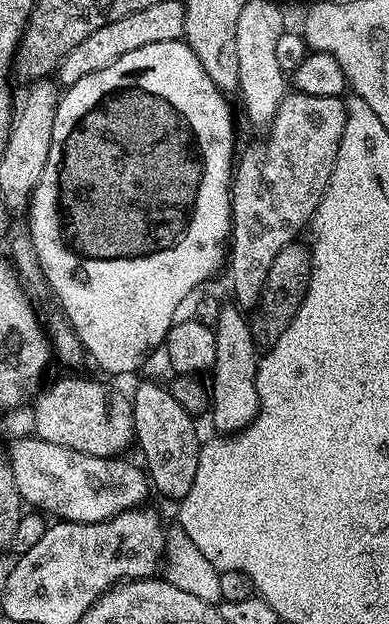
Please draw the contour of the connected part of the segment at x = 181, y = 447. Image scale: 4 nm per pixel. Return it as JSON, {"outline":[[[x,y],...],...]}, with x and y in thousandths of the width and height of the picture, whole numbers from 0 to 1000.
{"outline":[[[396,612],[360,614],[334,643],[342,651],[347,710],[365,721],[378,764],[401,792],[406,788],[445,804],[463,804],[491,785],[504,766],[504,747],[512,745],[519,705],[509,702],[496,676],[501,671],[452,644],[445,627]]]}

